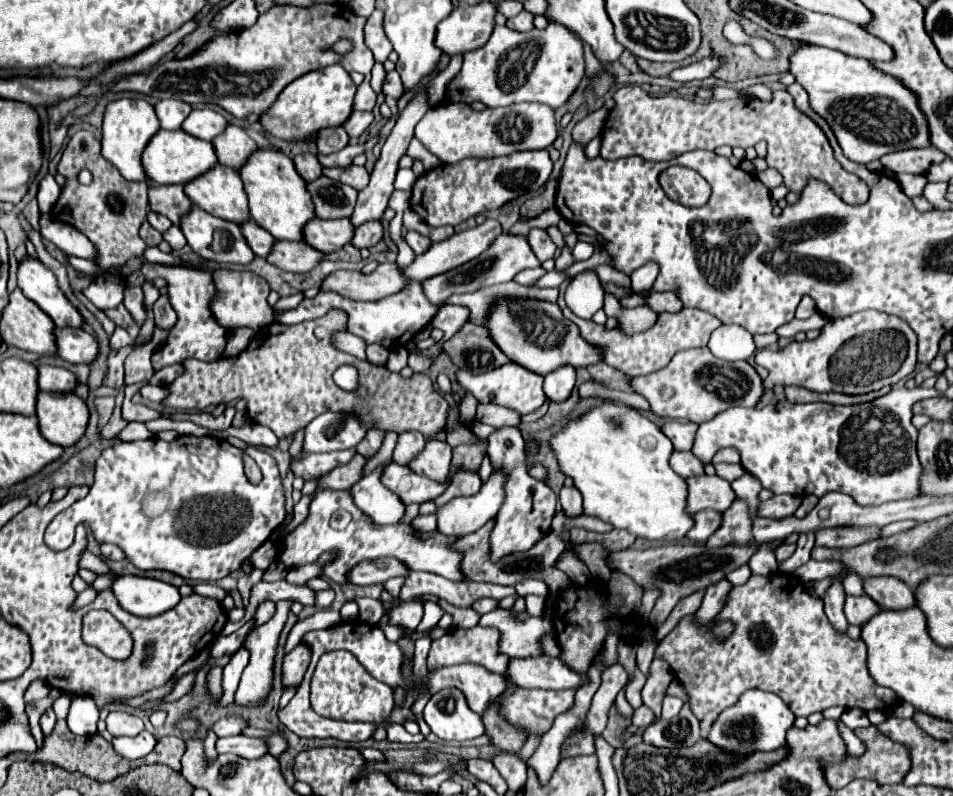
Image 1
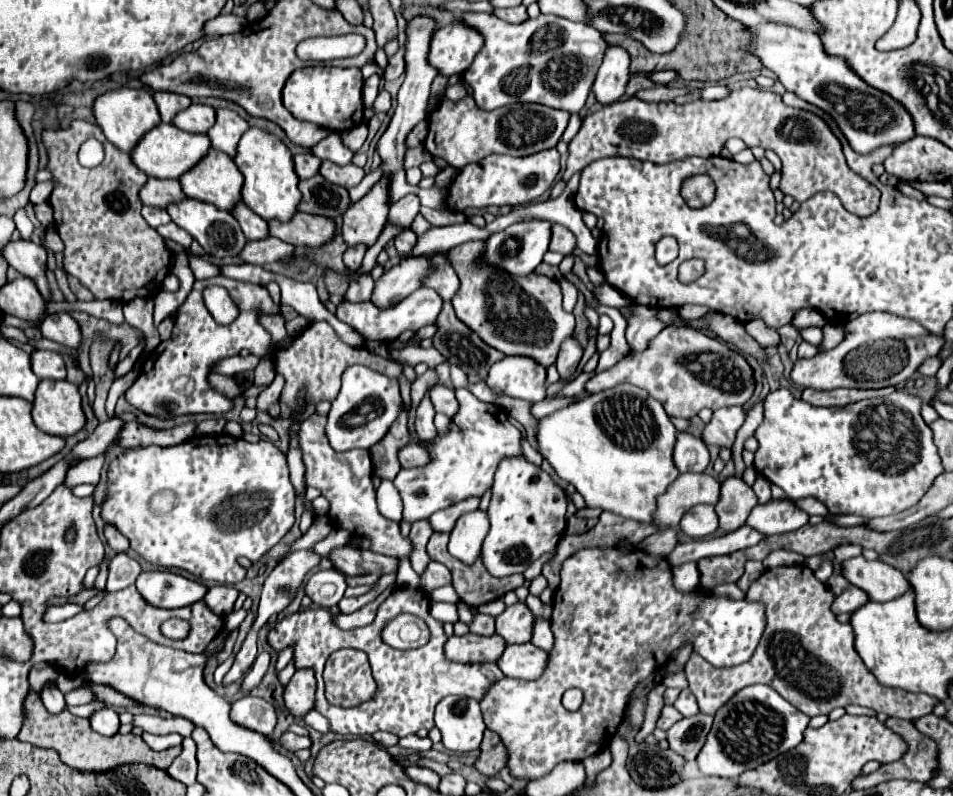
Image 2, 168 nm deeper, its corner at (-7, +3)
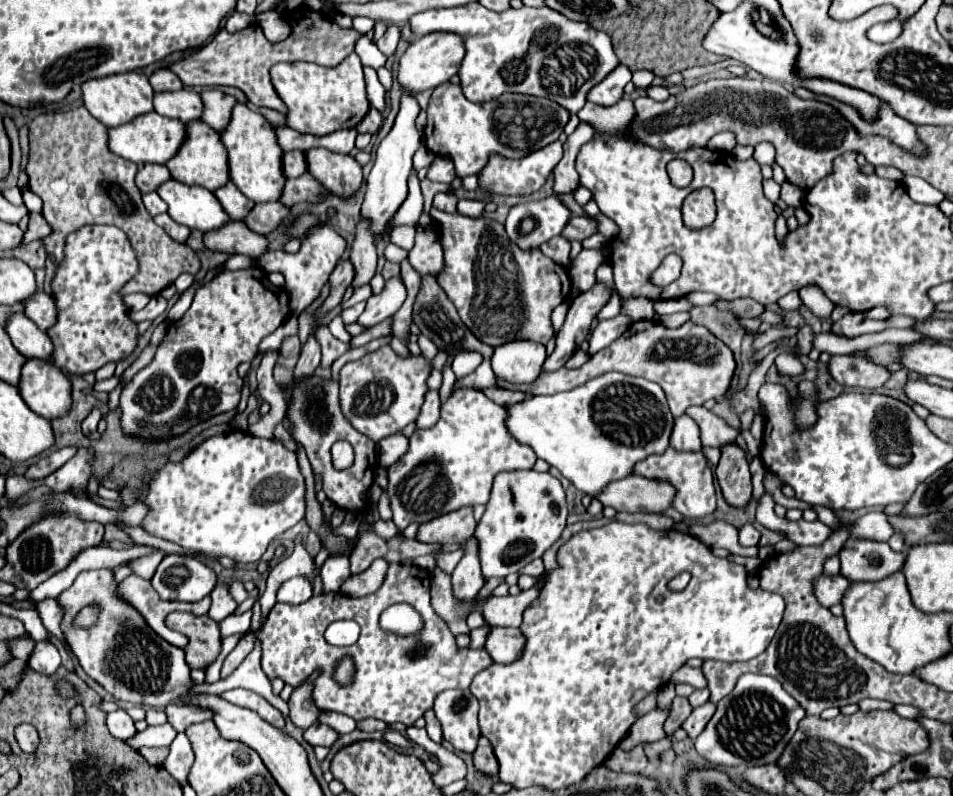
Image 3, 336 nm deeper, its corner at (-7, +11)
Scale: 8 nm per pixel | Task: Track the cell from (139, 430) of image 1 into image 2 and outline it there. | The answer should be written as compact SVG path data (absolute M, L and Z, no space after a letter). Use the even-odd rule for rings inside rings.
M105 453L89 459L89 461L81 461L79 465L71 467L67 471L67 475L65 475L65 485L67 487L75 487L79 483L91 483L91 485L95 485L99 481L99 473L101 473L103 461L105 461Z

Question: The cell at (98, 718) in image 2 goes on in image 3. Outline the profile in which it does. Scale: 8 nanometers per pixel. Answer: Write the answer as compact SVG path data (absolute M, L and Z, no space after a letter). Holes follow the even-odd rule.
M121 709L107 715L107 727L109 727L109 733L121 741L127 741L129 737L133 737L137 733L133 719Z

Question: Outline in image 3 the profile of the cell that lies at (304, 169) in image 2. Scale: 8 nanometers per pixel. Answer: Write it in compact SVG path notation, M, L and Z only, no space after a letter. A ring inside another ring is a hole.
M287 151L283 153L283 175L287 179L295 179L303 173L307 173L307 165L305 165L305 155L301 151Z

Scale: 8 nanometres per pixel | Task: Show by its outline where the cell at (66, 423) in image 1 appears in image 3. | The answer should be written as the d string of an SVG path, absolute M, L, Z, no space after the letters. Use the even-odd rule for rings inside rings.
M27 359L17 385L31 411L45 419L61 417L71 405L71 381L45 359Z

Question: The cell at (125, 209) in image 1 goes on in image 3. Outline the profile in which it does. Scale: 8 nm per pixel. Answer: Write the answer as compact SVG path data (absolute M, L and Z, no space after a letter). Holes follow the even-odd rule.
M85 107L37 115L29 125L29 161L25 167L29 189L43 199L41 215L51 225L51 235L41 243L57 261L63 257L63 241L83 225L115 225L127 233L139 259L139 273L123 293L157 295L181 273L195 275L201 269L197 253L185 243L173 241L165 229L155 225L135 185L137 165L113 155L107 147L107 127Z

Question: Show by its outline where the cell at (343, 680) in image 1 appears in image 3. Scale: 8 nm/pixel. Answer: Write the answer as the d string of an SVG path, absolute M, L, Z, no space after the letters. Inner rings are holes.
M341 661L341 665L337 665L337 681L341 681L341 685L345 685L345 681L349 681L349 677L353 677L353 661Z

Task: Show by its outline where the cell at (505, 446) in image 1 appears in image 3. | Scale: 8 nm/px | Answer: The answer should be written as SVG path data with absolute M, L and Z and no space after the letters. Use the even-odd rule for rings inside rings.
M531 469L497 475L487 509L475 529L483 579L507 577L541 557L543 551L559 539L565 529L565 519L565 491L561 481L551 473L537 473Z

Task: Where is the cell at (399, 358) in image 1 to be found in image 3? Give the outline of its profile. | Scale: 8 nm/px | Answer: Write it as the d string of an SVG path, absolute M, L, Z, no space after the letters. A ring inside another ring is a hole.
M429 391L427 397L425 397L425 403L421 407L421 413L415 421L419 429L429 429L439 421L439 405L441 405L439 391Z

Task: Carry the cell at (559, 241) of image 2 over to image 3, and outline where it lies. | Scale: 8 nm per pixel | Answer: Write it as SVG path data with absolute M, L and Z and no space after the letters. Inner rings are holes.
M573 215L569 225L565 227L563 237L569 241L583 241L591 235L597 233L597 221L593 217L585 217L585 215Z

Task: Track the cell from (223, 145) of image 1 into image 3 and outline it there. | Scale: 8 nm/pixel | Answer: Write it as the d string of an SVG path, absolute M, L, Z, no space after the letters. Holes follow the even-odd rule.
M213 89L203 91L201 101L203 101L201 121L205 121L215 131L221 131L227 125L227 121L231 117L231 109L237 101L231 95L225 95L225 93L213 91Z

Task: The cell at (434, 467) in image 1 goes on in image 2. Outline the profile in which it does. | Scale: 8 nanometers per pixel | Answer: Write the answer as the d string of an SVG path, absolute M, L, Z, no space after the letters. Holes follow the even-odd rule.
M409 443L399 451L399 461L401 461L401 467L407 467L407 469L409 467L423 467L423 465L431 463L431 453L415 443Z

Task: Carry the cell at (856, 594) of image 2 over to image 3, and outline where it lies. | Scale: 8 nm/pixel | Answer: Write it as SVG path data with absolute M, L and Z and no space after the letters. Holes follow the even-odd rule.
M819 575L813 579L813 591L817 601L821 601L823 607L831 607L841 601L845 589L851 585L851 581L845 581L841 575Z

